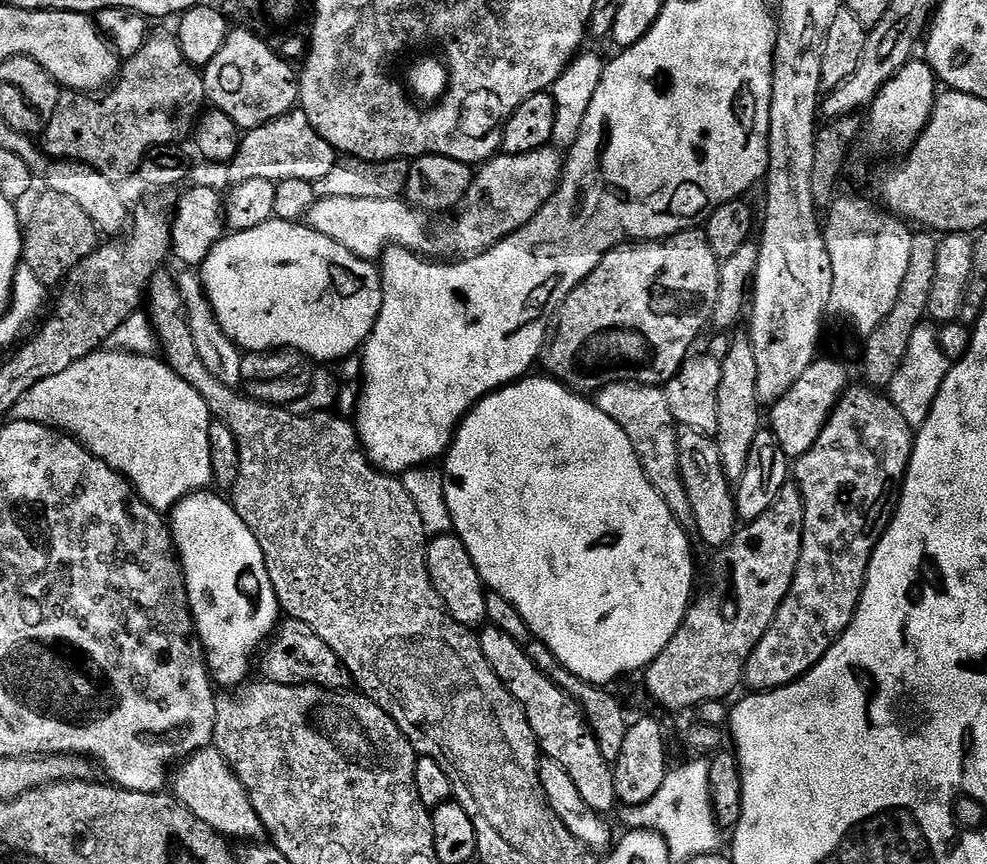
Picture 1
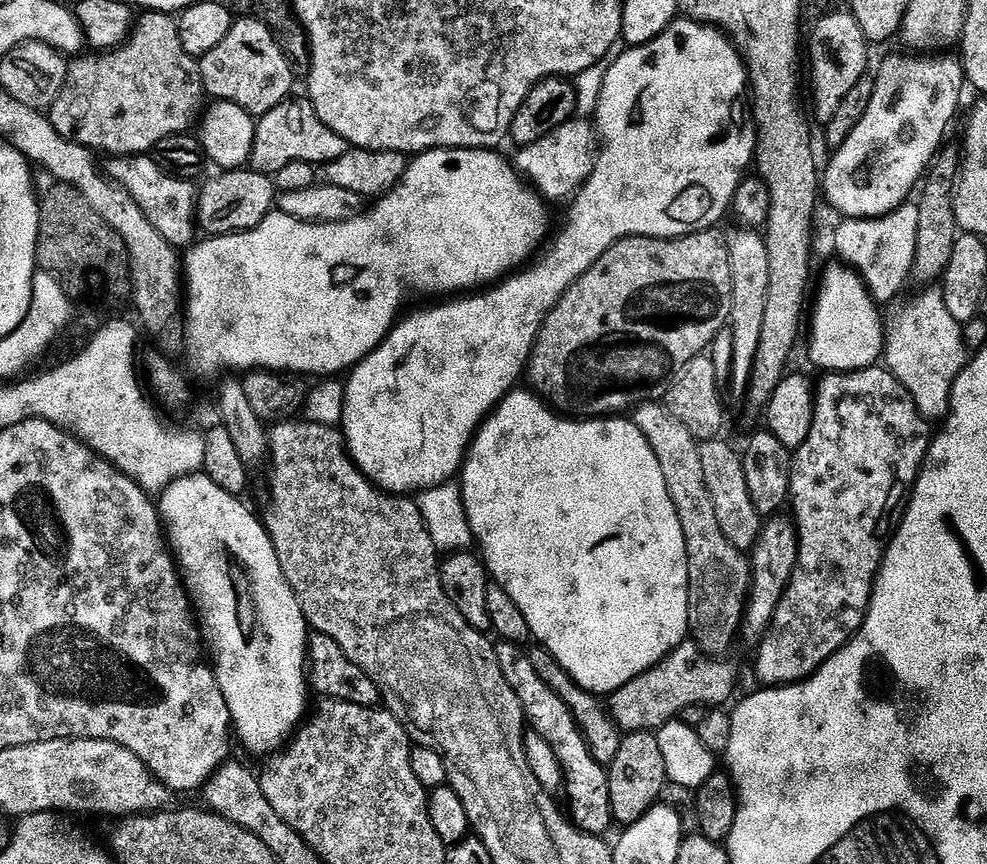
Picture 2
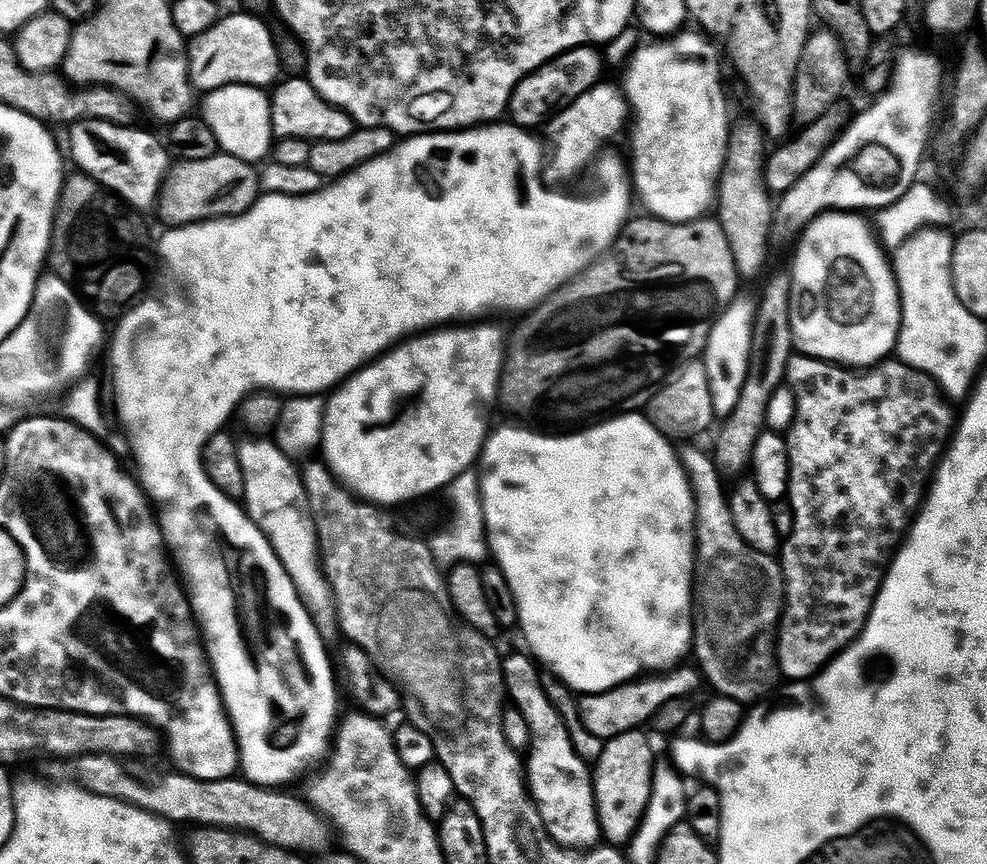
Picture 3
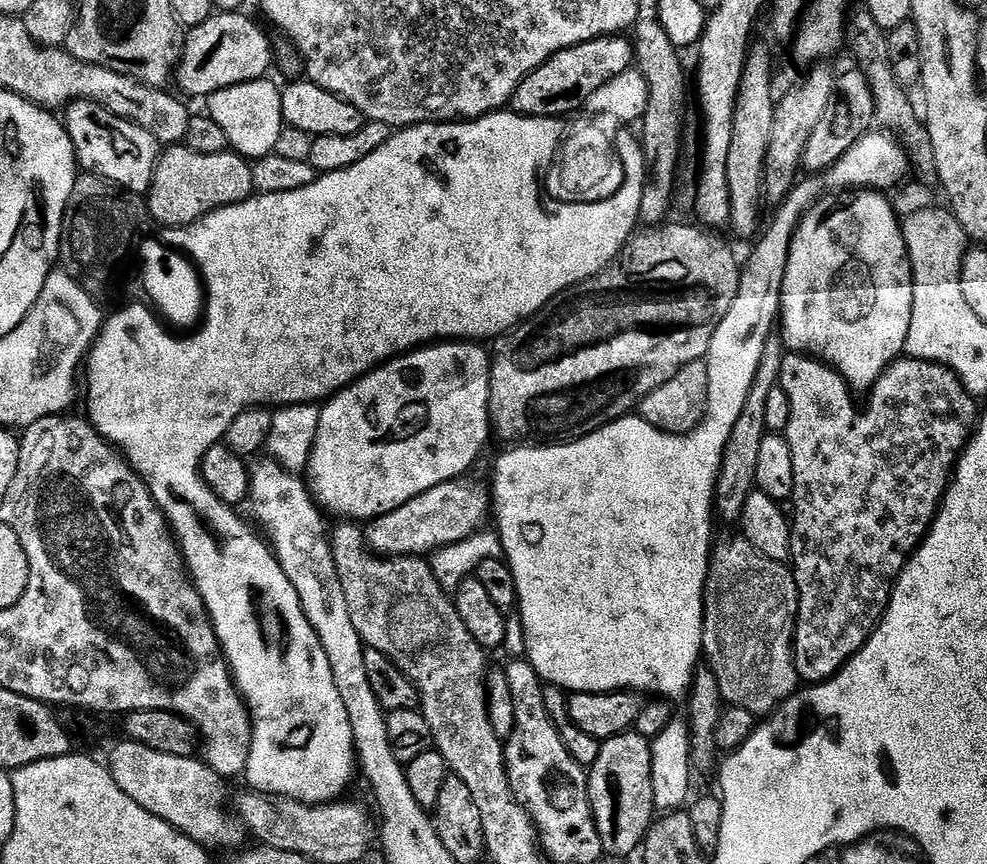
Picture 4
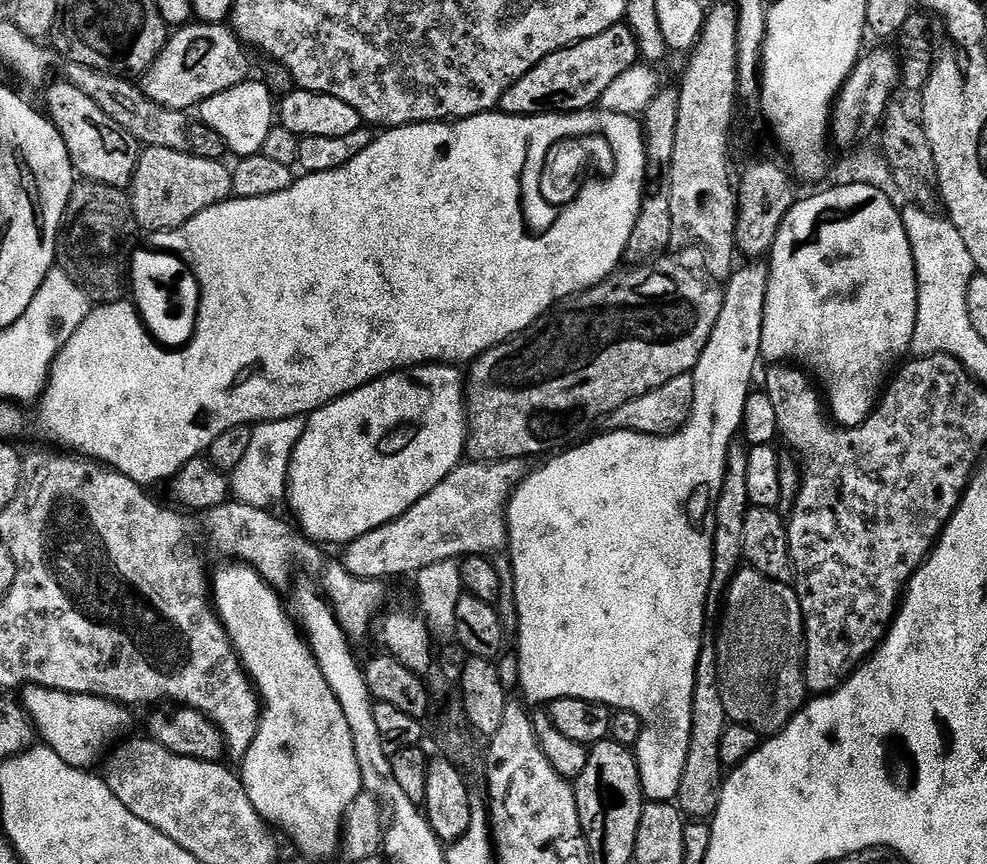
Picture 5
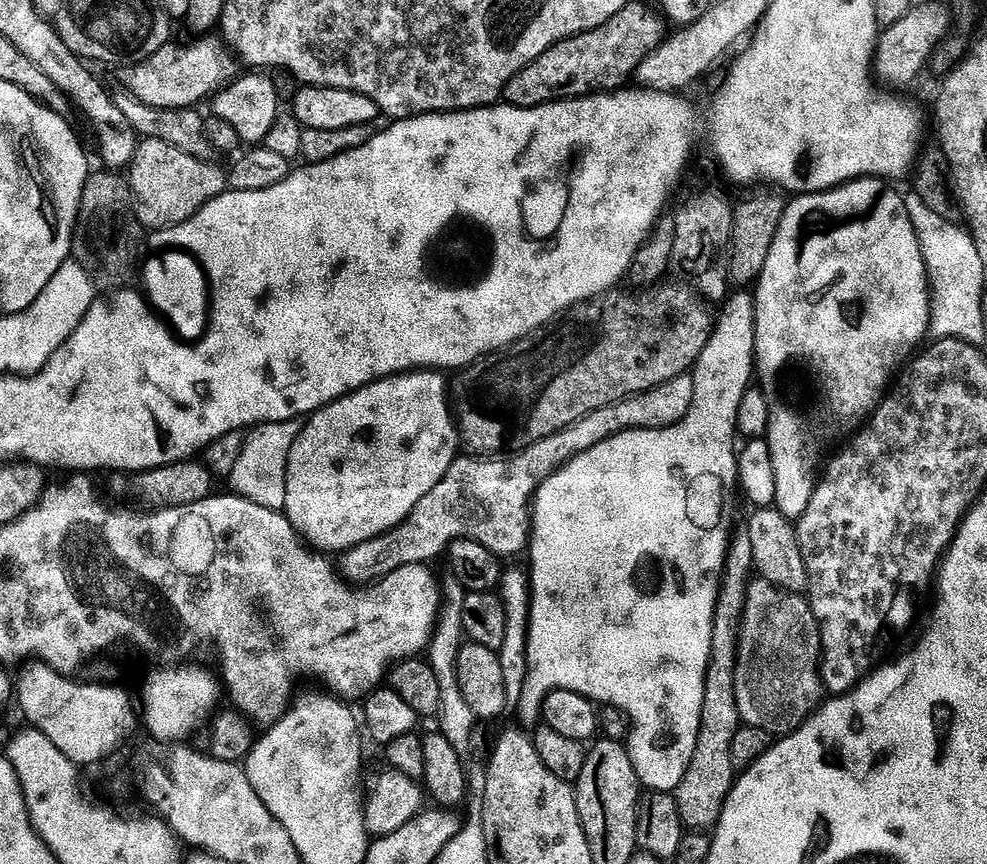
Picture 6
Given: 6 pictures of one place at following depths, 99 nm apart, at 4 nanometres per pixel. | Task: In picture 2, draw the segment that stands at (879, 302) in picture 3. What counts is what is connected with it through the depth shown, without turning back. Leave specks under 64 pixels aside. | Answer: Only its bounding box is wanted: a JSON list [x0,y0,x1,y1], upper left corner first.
[812,264,886,373]

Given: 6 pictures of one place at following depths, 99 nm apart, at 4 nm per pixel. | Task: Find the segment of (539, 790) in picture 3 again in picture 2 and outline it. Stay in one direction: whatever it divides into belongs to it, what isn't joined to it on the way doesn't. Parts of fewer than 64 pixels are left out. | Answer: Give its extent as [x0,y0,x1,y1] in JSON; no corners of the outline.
[496,644,613,837]

